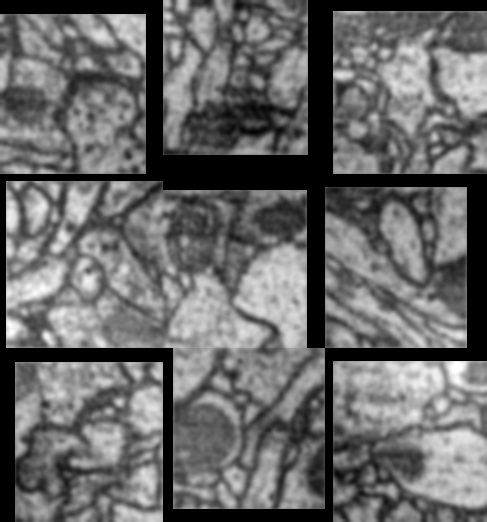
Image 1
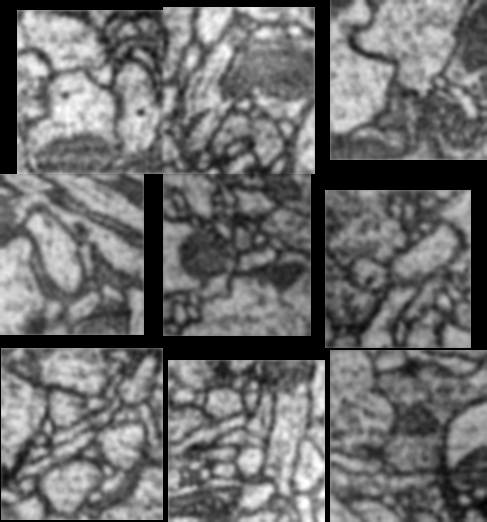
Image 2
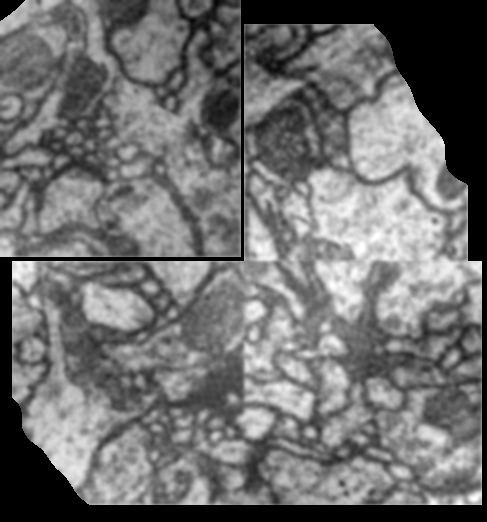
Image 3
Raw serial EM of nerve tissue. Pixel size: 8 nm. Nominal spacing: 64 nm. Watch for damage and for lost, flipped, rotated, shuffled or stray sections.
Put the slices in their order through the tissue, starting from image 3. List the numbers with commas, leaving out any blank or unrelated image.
3, 1, 2

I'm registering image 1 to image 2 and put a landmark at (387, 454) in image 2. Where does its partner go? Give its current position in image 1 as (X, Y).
(61, 75)

